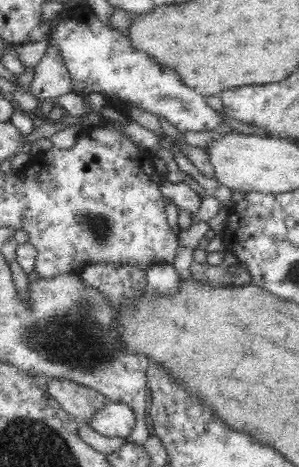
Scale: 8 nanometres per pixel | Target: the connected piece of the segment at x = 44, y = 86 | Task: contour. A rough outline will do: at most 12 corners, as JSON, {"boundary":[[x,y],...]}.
{"boundary":[[50,40],[28,88],[36,99],[72,92],[63,51]]}

